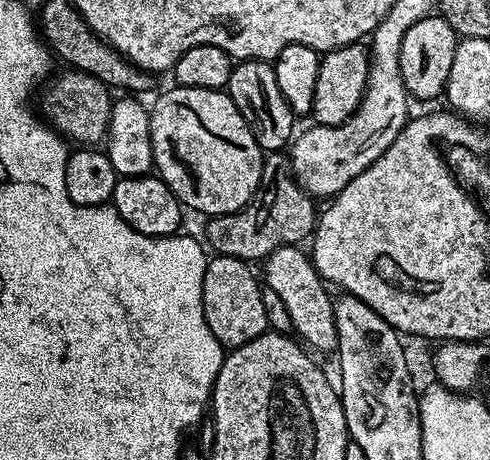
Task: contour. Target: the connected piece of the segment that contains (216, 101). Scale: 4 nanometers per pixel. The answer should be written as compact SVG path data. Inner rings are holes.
M174 85L173 90L160 91L151 105L151 152L156 177L161 178L179 199L182 207L198 210L208 216L233 214L241 210L261 187L261 175L265 173L266 155L259 148L247 120L235 108L225 90L187 88Z

